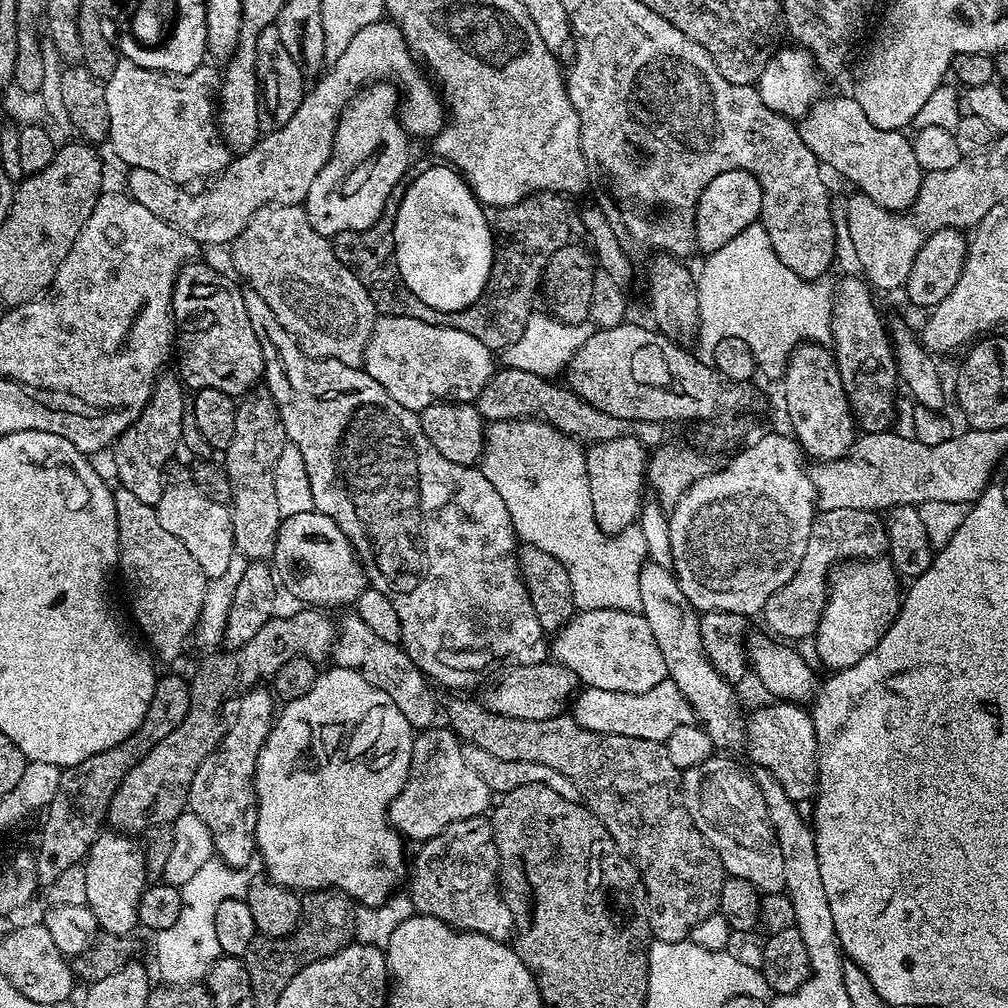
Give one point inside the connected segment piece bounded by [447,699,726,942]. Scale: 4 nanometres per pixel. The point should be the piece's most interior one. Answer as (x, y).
(630, 784)

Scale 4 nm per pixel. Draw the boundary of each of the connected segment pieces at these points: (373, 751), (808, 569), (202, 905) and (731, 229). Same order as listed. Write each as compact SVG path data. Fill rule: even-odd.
M332 666L329 672L321 671L316 677L314 686L302 694L302 698L294 698L283 705L284 713L275 717L270 734L258 754L258 766L256 767L256 850L259 859L264 859L263 871L267 879L283 888L299 890L301 893L318 892L321 890L335 890L351 896L357 905L366 908L377 908L379 904L385 904L392 896L397 895L400 883L405 883L410 872L409 861L404 861L405 837L401 836L395 828L388 823L388 807L398 798L402 786L408 777L410 762L412 761L412 741L414 729L402 710L394 706L394 698L378 686L370 686L366 678L362 678L360 672L349 668Z
M823 510L817 515L810 526L810 538L806 542L806 552L798 562L798 570L788 584L782 586L766 602L762 619L765 620L767 631L784 642L804 640L815 637L816 626L824 609L824 602L828 599L828 574L837 562L845 560L862 560L865 558L880 558L885 555L888 547L888 530L886 520L879 512L870 510Z
M218 858L201 866L194 873L194 878L190 878L190 882L180 888L182 914L178 914L178 922L174 922L170 930L155 933L157 970L168 976L181 976L188 984L201 983L206 966L211 966L222 955L218 937L214 934L214 913L222 902L243 897L247 893L249 879L249 873L245 869L226 866ZM196 940L200 940L201 961L196 960Z
M726 170L718 174L701 192L696 204L694 230L696 231L695 247L701 248L704 254L722 250L730 238L742 234L746 226L757 223L762 210L762 186L754 174L746 170Z

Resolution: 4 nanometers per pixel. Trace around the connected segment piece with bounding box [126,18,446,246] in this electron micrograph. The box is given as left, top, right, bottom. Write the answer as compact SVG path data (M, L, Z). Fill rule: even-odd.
M382 18L358 30L358 34L350 38L348 45L333 60L336 61L332 65L327 65L328 73L313 88L311 85L305 91L304 101L298 110L294 110L294 118L290 118L286 126L273 128L261 135L249 152L239 153L209 183L212 185L208 192L192 192L196 190L170 182L162 178L162 174L154 174L154 170L128 168L127 195L142 202L150 214L162 218L162 222L174 226L196 241L197 245L228 246L238 238L238 234L242 234L259 208L273 204L303 205L308 197L310 182L318 178L318 170L322 170L322 166L326 166L332 157L332 135L336 121L340 119L348 101L369 82L380 82L385 78L395 78L399 82L402 87L402 107L398 115L409 137L435 138L443 130L446 105L441 93L431 83L424 84L425 73L418 67L412 49L404 41L402 30L391 19Z

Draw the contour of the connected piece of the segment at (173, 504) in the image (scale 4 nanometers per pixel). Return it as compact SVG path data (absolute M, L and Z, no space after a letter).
M187 467L174 468L167 477L162 498L154 505L158 522L162 522L163 528L174 534L174 538L178 538L186 550L190 550L205 578L213 580L226 572L226 566L237 555L231 507L206 498L206 494L202 494L200 487L192 481L191 471Z

